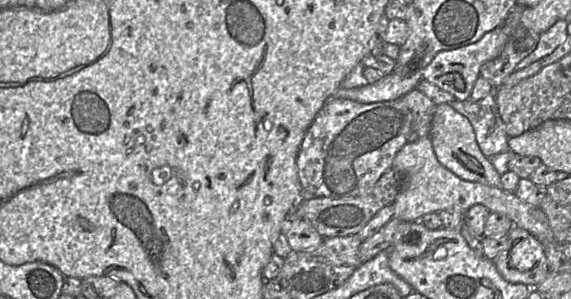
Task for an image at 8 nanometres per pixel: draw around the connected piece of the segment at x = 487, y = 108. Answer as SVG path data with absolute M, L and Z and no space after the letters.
M494 91L479 101L454 100L449 104L470 121L477 144L485 157L490 158L510 150L509 136L499 114Z

